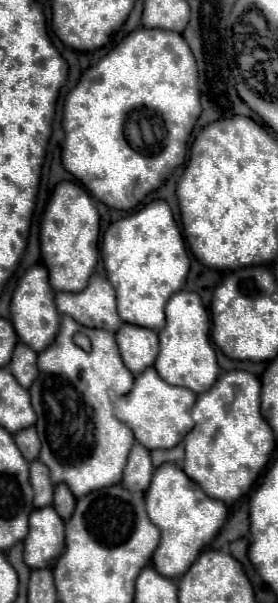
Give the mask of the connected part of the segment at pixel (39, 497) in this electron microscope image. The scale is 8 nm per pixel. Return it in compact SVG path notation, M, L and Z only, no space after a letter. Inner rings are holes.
M40 461L30 463L30 485L34 487L34 507L48 507L52 505L54 485L48 477L48 467Z

